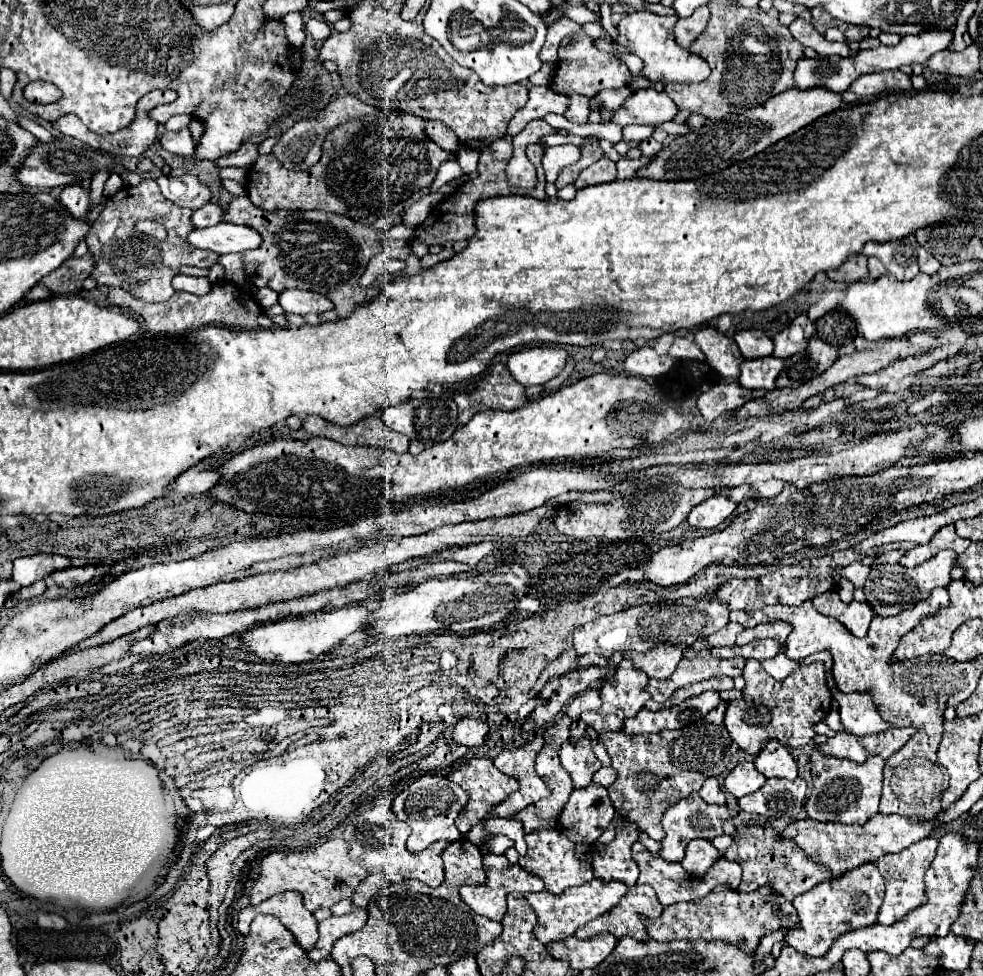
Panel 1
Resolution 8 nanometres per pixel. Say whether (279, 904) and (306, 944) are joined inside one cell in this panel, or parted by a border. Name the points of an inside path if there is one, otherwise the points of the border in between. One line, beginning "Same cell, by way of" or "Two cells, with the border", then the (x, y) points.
Same cell, by way of (299, 924)

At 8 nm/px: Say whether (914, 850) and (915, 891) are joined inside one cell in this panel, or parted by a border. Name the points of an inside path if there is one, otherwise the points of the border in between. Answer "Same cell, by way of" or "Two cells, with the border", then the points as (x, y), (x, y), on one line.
Same cell, by way of (914, 871)

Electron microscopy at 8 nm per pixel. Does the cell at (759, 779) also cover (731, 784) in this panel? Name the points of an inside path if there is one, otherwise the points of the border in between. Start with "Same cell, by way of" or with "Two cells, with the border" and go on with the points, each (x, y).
Same cell, by way of (745, 781)

